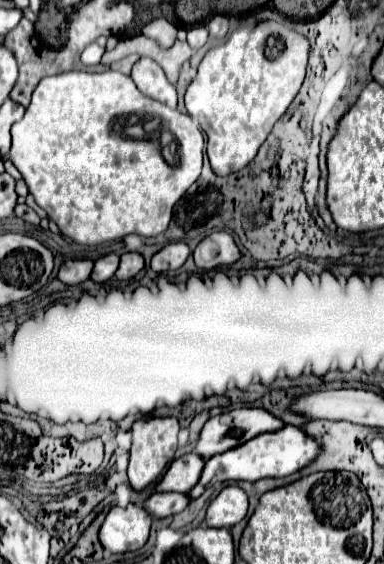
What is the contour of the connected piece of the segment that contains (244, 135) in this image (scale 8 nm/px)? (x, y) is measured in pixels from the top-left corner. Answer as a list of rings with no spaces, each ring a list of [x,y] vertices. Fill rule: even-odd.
[[[261,21],[255,27],[239,27],[229,35],[229,39],[223,45],[217,45],[207,51],[207,55],[199,65],[197,77],[191,81],[185,93],[185,107],[187,113],[201,123],[207,135],[207,155],[217,175],[221,177],[231,175],[235,171],[241,171],[253,161],[253,157],[257,155],[267,135],[271,133],[277,119],[287,111],[287,107],[295,99],[305,79],[307,57],[309,57],[309,39],[293,29],[287,29],[277,21]]]

